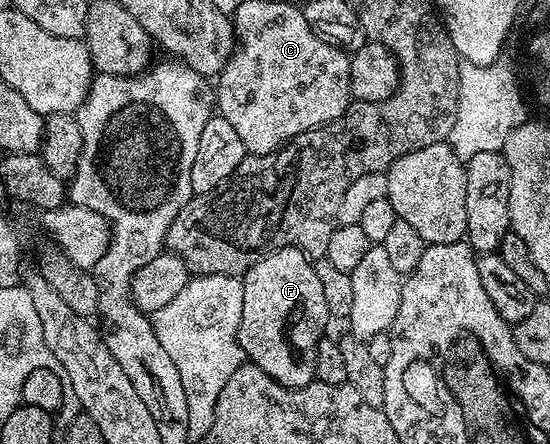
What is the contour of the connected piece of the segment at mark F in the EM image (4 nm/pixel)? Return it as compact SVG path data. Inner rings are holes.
M282 247L262 255L241 278L240 352L281 385L309 385L315 379L317 345L329 324L325 293L314 262L301 249Z

